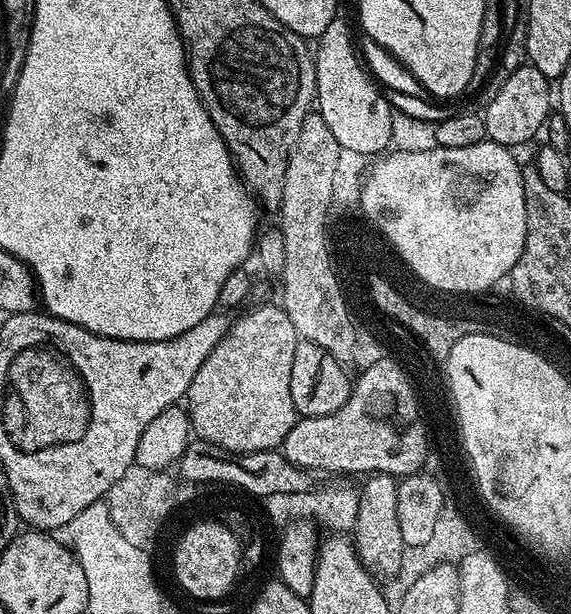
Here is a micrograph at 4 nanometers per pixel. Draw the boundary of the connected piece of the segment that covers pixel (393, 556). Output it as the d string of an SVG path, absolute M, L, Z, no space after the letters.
M383 474L369 475L367 480L364 490L360 496L358 494L358 503L354 508L356 552L373 577L396 576L404 568L404 552L406 553L402 529L398 523L398 490L396 489L398 480L395 476Z

